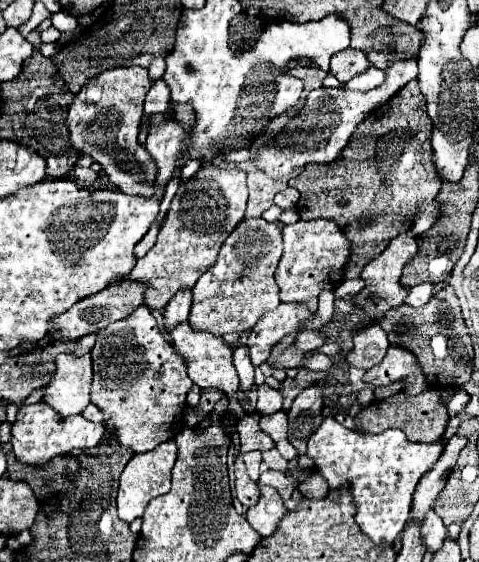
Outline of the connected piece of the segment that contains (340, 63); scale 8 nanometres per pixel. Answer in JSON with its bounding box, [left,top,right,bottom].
[331,48,371,84]

